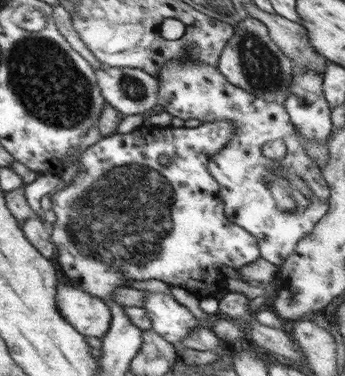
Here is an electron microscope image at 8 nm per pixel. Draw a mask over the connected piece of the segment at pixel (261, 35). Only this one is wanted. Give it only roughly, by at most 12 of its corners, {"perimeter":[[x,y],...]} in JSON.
{"perimeter":[[249,17],[218,70],[230,84],[283,106],[294,63]]}

